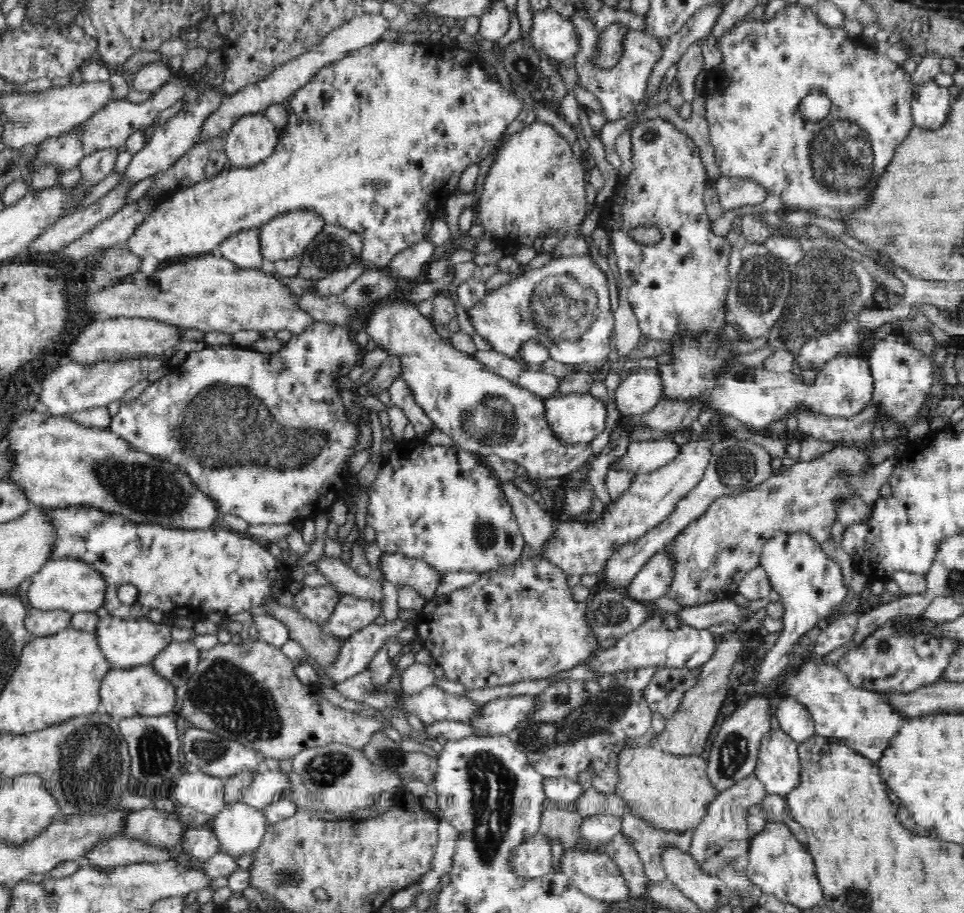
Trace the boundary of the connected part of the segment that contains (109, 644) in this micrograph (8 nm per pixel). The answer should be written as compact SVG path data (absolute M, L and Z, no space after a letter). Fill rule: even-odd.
M114 615L106 616L98 622L95 632L98 635L98 643L104 651L104 655L108 657L108 661L114 669L128 669L150 664L156 660L156 656L168 644L173 642L172 626L161 622L154 623L148 620L146 616L133 619L121 619Z

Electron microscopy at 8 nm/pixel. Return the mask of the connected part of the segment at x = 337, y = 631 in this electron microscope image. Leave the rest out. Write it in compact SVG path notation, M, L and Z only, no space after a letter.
M340 594L333 611L320 627L323 629L323 634L330 634L331 638L344 640L353 632L374 622L380 614L382 614L382 604Z

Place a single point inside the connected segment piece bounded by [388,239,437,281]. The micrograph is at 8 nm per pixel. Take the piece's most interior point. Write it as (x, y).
(407, 264)

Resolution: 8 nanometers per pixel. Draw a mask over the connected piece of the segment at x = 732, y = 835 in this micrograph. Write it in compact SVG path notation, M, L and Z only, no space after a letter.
M752 772L744 778L732 783L726 790L720 791L718 798L710 803L707 808L706 817L693 832L690 855L698 861L702 871L714 875L726 864L734 862L736 857L748 852L751 836L749 834L750 808L764 802L768 791L764 783Z

